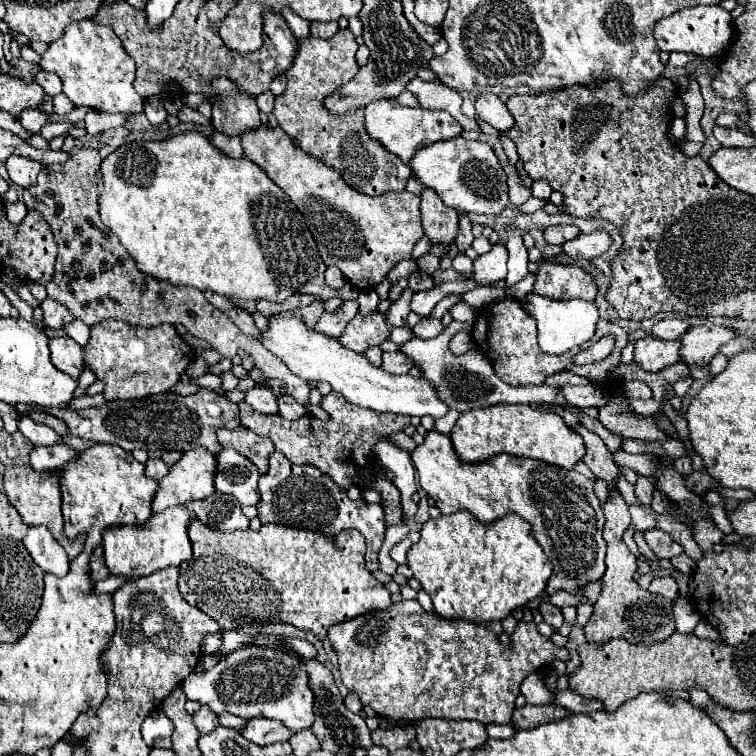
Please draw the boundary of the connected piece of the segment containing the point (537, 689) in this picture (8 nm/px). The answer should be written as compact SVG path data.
M541 673L529 675L521 683L521 693L527 699L527 703L533 703L533 705L547 705L547 703L553 703L555 699L555 693L545 687Z

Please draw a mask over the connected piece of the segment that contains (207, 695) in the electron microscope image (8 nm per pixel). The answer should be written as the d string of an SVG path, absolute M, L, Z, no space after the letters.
M239 649L221 659L209 671L193 671L183 681L183 691L187 699L207 705L217 715L227 711L247 719L279 719L293 733L309 729L313 723L311 689L307 687L305 671L297 661L291 661L291 657L277 653L275 649Z

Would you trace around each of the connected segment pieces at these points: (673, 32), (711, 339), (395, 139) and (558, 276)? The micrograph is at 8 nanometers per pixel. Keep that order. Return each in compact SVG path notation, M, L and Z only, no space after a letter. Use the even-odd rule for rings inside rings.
M705 5L705 7L689 7L681 9L669 17L663 17L655 25L655 41L661 51L685 51L685 53L697 53L699 57L711 57L711 55L723 55L727 51L727 45L733 39L733 19L729 11L721 9L719 5Z
M725 325L691 327L689 333L685 333L685 337L681 339L683 361L693 367L705 367L719 353L719 349L735 337L737 337L737 331Z
M387 99L373 101L365 107L365 127L371 133L371 137L381 141L385 149L401 157L401 161L405 163L409 163L421 147L433 145L437 141L453 139L461 133L461 125L447 111L429 111L423 107L403 107Z
M557 261L541 263L537 271L535 293L549 299L585 299L595 301L597 283L585 271L575 265L561 265Z

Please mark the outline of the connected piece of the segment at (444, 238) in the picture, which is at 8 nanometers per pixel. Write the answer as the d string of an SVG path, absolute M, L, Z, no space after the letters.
M423 187L421 191L421 219L425 235L433 239L433 243L449 245L457 237L457 211L447 207L441 197L429 189Z

